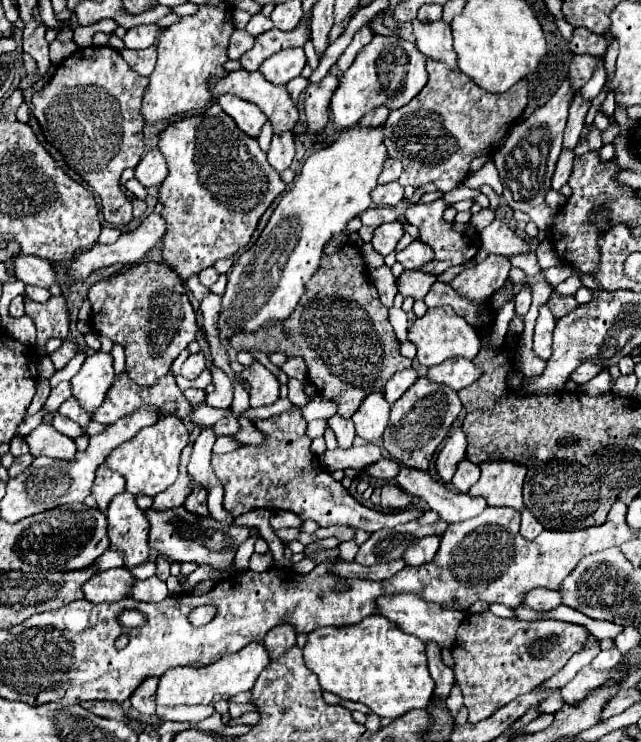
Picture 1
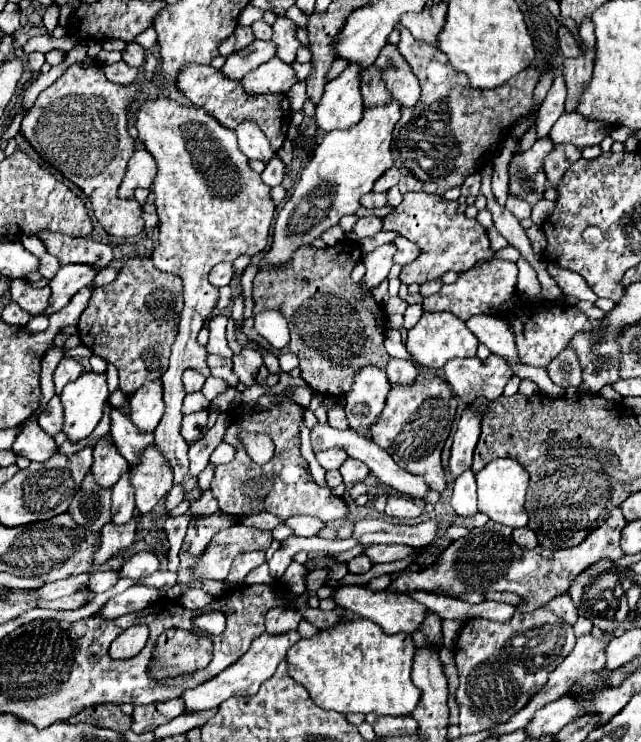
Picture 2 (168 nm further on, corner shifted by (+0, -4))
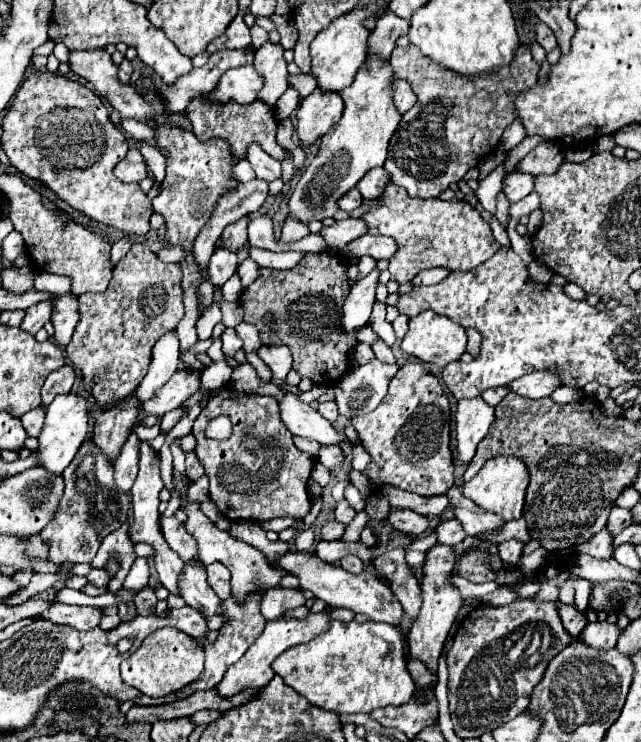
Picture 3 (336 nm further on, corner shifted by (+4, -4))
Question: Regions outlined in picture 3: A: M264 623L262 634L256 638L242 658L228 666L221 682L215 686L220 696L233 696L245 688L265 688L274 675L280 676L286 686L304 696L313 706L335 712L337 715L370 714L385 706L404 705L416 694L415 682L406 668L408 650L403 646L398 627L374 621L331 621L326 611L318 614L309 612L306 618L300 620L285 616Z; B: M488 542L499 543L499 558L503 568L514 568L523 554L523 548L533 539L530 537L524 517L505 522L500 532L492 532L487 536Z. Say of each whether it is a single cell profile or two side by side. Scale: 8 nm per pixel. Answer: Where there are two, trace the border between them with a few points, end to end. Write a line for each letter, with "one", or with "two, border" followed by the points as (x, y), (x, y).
A: two, border (331, 621), (326, 631), (306, 643), (297, 643), (283, 651), (270, 665), (275, 674)
B: two, border (499, 543), (505, 539), (514, 538), (520, 540), (524, 545)

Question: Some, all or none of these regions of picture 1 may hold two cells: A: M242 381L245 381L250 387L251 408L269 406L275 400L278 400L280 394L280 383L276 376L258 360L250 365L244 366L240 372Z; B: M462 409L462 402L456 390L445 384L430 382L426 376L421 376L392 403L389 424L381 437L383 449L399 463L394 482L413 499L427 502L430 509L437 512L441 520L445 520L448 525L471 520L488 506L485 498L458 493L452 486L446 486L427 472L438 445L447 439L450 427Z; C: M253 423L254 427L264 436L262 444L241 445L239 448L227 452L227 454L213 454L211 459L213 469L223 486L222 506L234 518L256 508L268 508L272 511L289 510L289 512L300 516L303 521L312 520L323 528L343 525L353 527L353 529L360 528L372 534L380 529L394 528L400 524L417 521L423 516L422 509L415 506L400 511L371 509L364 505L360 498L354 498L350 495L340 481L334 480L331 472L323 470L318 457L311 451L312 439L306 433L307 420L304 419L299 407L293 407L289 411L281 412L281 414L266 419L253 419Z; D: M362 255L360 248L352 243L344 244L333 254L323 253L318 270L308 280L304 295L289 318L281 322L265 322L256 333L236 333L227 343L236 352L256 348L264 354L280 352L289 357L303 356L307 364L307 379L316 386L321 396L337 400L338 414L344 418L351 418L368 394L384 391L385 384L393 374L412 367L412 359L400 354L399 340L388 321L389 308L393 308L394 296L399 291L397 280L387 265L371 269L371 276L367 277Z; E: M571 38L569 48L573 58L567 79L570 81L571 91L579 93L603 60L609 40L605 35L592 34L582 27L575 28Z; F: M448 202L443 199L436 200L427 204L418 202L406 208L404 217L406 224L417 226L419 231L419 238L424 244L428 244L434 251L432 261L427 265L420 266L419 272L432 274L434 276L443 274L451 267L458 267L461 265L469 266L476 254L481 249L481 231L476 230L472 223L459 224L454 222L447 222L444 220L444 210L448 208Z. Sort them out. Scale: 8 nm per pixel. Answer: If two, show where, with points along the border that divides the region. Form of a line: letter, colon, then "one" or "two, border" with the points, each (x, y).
A: one
B: two, border (399, 465), (407, 465), (426, 471)
C: one
D: two, border (369, 277), (379, 300), (388, 309)
E: two, border (573, 55), (589, 54), (602, 58)
F: one

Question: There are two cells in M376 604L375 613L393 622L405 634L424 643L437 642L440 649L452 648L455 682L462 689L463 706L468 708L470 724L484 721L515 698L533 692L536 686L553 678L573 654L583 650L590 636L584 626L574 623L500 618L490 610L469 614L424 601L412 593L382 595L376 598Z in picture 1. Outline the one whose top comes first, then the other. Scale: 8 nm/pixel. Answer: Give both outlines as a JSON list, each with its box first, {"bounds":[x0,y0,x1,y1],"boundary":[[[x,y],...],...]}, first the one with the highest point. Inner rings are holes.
[{"bounds":[376,593,466,649],"boundary":[[[412,593],[382,595],[376,598],[376,604],[376,614],[384,616],[395,626],[400,627],[405,634],[411,634],[411,636],[419,638],[421,642],[437,642],[440,649],[453,647],[456,641],[456,631],[466,615],[465,611],[453,610],[450,607],[437,605],[436,602],[424,601]]]},{"bounds":[452,610,590,724],"boundary":[[[487,610],[481,614],[466,613],[463,622],[456,631],[456,641],[452,647],[454,657],[455,682],[462,689],[463,706],[468,708],[468,722],[476,724],[496,713],[496,710],[507,706],[515,698],[533,692],[536,686],[544,684],[549,678],[567,665],[573,654],[583,650],[590,636],[584,626],[561,622],[554,619],[521,621],[511,618],[500,618]]]}]

